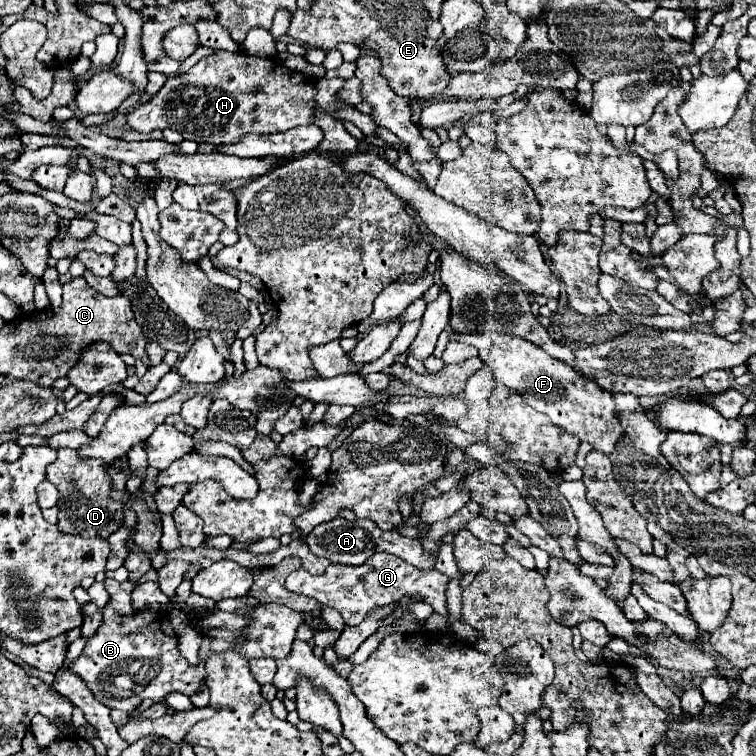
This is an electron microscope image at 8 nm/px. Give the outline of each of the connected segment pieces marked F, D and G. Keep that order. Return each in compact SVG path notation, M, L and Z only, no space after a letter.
M492 331L472 335L452 333L452 339L474 345L480 351L480 359L492 367L496 379L502 385L522 393L522 397L536 411L548 415L554 425L568 431L570 435L576 435L580 441L588 441L592 449L610 455L616 443L624 437L618 413L614 411L614 397L602 391L592 379L584 377L576 369L570 369L570 365L566 365L564 361L554 361L554 357L550 357L544 349L538 349L538 345L520 337L500 335Z
M70 447L56 451L58 459L46 467L46 477L60 491L58 529L62 529L64 533L78 533L82 537L108 537L112 531L120 529L122 517L118 515L118 511L122 511L122 503L112 501L110 497L114 483L106 473L108 467L104 465L104 461L98 461L96 457L78 457L78 449Z
M374 553L370 561L358 567L328 565L328 569L322 575L310 575L306 569L296 569L286 579L286 587L290 591L302 593L320 601L322 605L336 609L344 617L346 625L358 625L368 617L370 611L386 607L390 603L398 603L406 595L410 597L420 595L438 613L446 615L446 585L448 585L448 577L442 575L440 571L420 571L418 567L412 567L400 557L388 553Z

